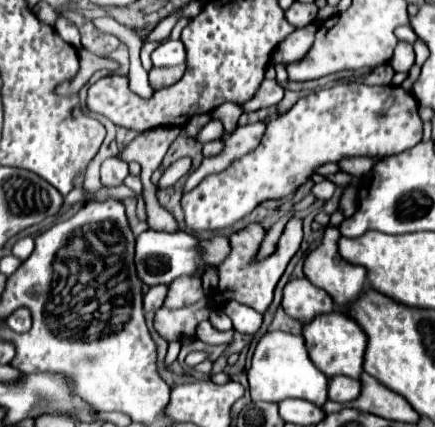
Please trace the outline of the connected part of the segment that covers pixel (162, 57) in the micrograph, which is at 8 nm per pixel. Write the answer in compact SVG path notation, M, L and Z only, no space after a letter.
M165 39L165 41L159 43L159 47L153 51L151 59L153 59L153 65L155 65L155 67L179 65L179 63L185 61L185 47L183 47L181 41Z

